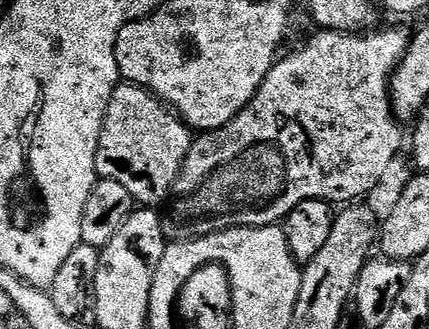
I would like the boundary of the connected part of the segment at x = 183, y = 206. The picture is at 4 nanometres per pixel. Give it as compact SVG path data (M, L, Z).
M389 27L386 31L377 30L373 29L368 33L354 33L317 29L302 47L295 48L290 55L282 54L274 62L267 77L262 81L261 87L253 94L252 101L234 119L223 124L219 129L198 134L194 138L191 149L181 166L179 177L173 182L173 190L167 200L168 226L170 228L178 227L181 233L189 237L210 235L220 227L271 227L284 221L291 213L291 209L295 209L295 205L299 205L299 201L323 199L330 205L349 205L354 201L364 200L366 198L364 195L368 191L375 190L377 182L388 173L389 166L392 165L393 158L397 155L397 146L401 143L401 131L397 128L399 123L393 114L389 85L393 70L397 67L405 50L409 48L411 38L410 32L405 32L401 27Z

